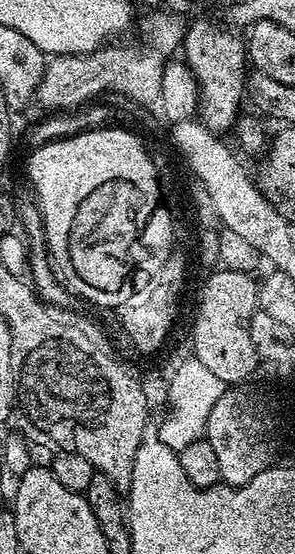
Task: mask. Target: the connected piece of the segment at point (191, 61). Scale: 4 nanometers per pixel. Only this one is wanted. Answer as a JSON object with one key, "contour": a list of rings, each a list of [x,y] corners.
{"contour":[[[190,20],[186,26],[186,36],[182,39],[180,49],[181,59],[194,76],[198,85],[198,106],[197,115],[200,117],[203,126],[215,134],[226,134],[226,131],[234,124],[238,116],[238,103],[243,103],[246,90],[246,77],[248,75],[248,44],[242,40],[229,27],[221,28],[214,20]]]}

